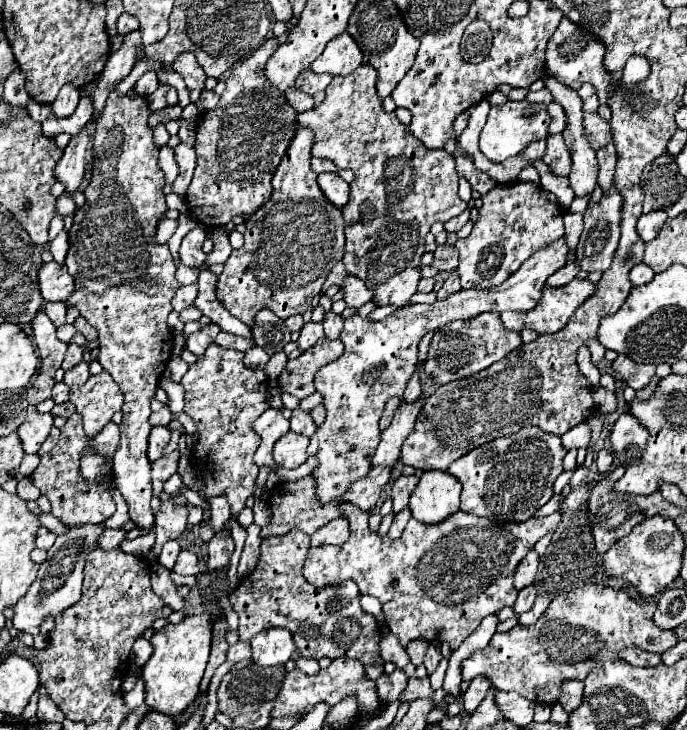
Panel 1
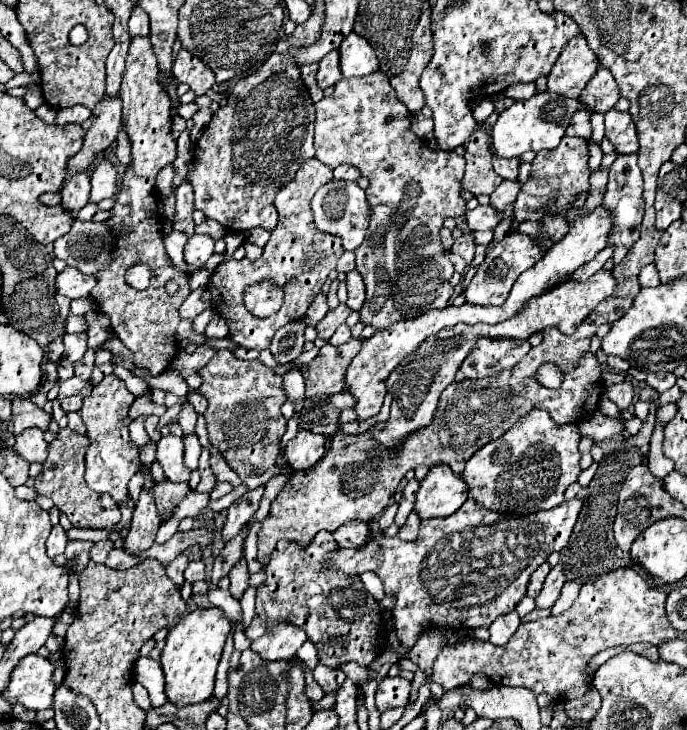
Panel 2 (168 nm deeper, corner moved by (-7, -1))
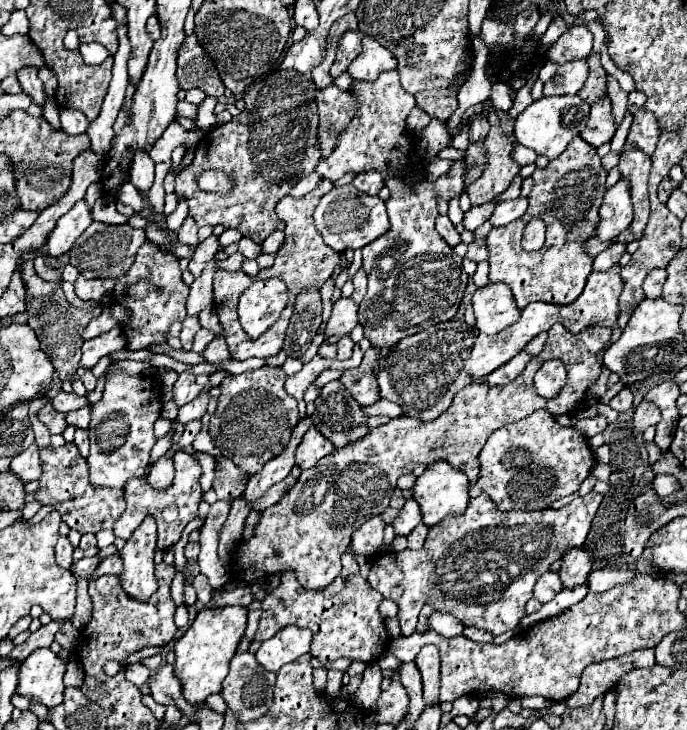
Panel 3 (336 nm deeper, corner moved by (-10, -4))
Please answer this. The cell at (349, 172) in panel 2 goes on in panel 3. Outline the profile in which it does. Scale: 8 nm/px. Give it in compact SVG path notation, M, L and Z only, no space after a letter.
M368 170L368 172L360 172L356 178L354 178L354 186L368 194L368 196L378 196L378 192L386 186L386 172L378 172L378 170Z

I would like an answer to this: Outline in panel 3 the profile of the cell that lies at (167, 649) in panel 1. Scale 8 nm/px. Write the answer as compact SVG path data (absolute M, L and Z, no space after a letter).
M206 606L198 612L192 626L176 642L174 670L184 686L184 698L192 704L204 702L210 694L218 694L224 678L230 670L230 660L244 636L248 610L242 606Z

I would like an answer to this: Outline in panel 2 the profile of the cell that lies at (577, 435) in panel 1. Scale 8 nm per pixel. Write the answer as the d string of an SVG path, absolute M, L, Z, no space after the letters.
M601 413L591 415L589 419L579 423L579 435L593 439L593 443L601 443L603 439L611 439L623 429L623 423L617 419L609 419Z

